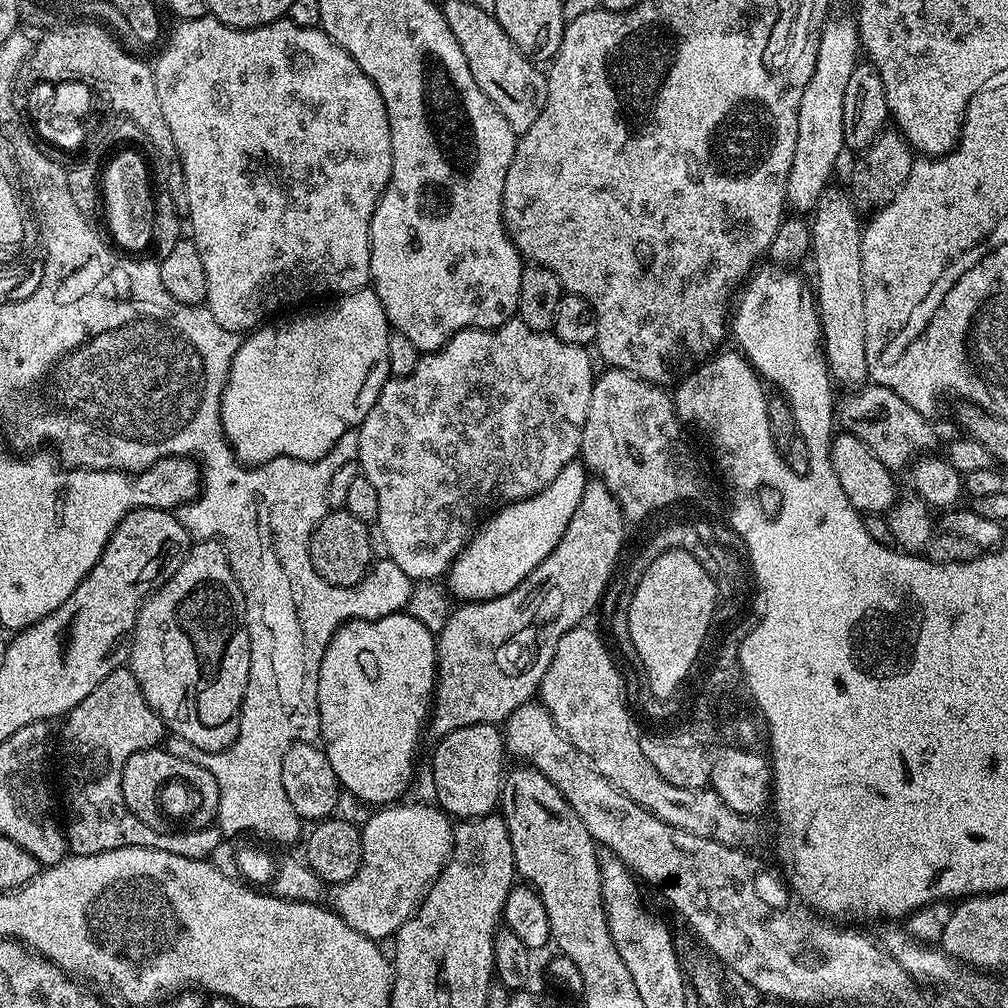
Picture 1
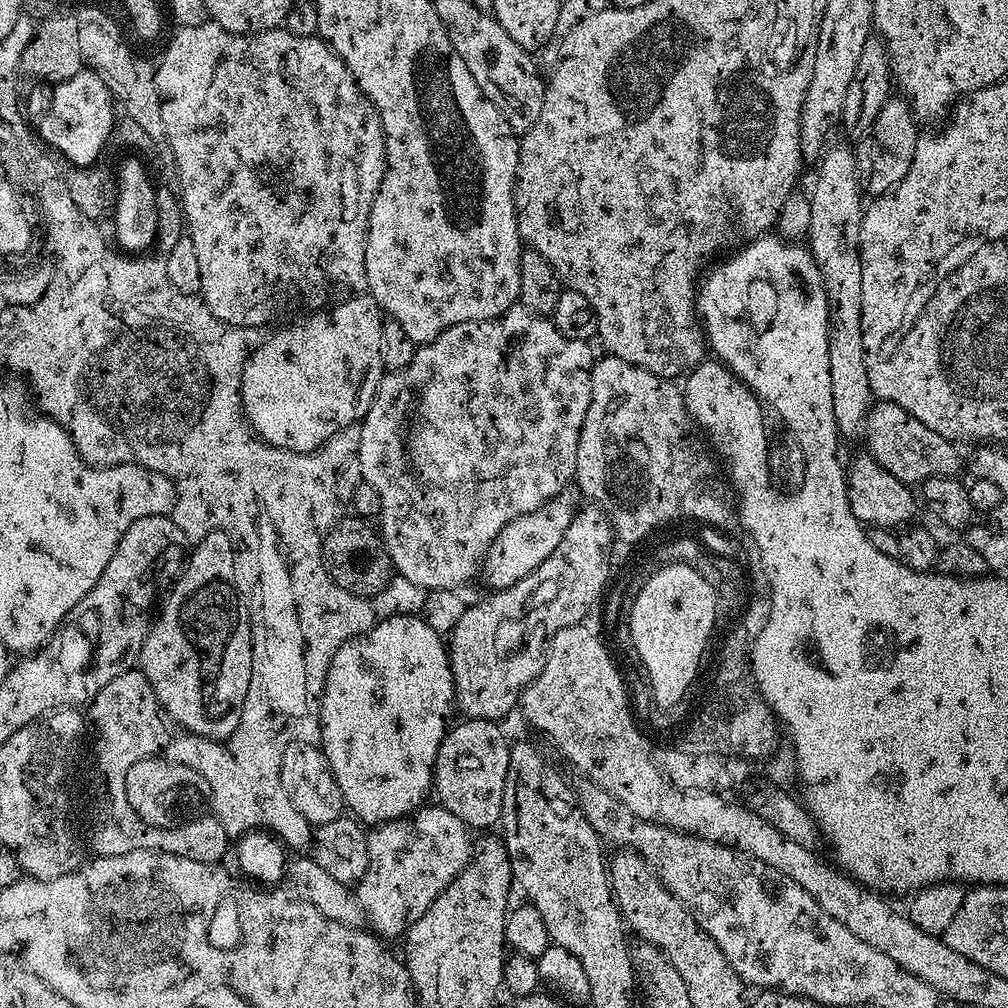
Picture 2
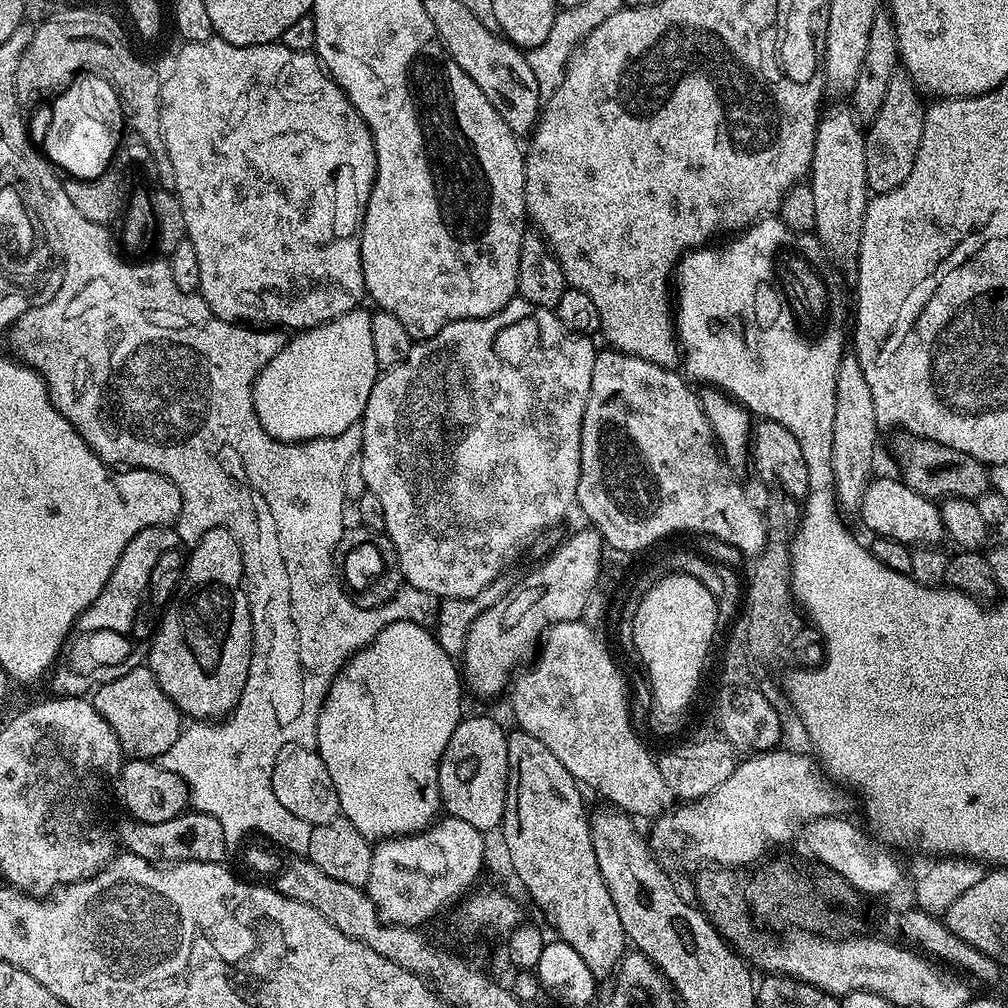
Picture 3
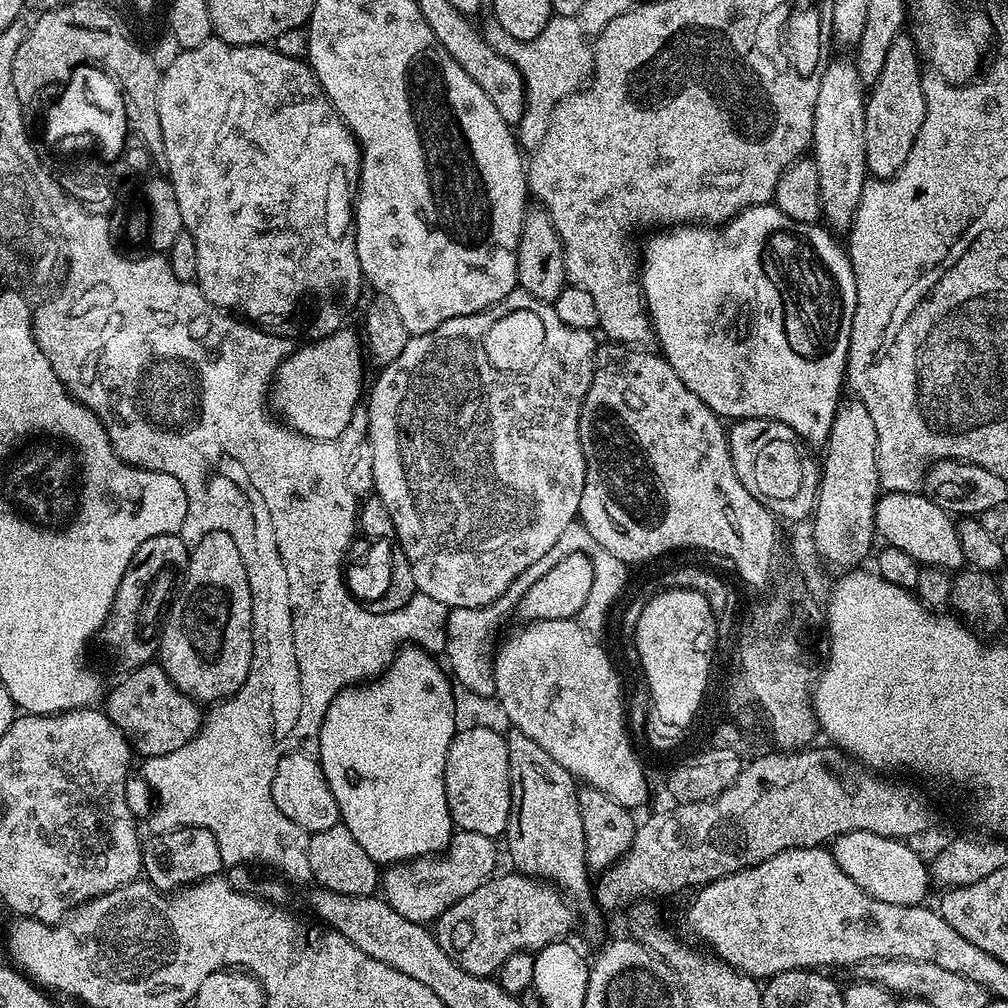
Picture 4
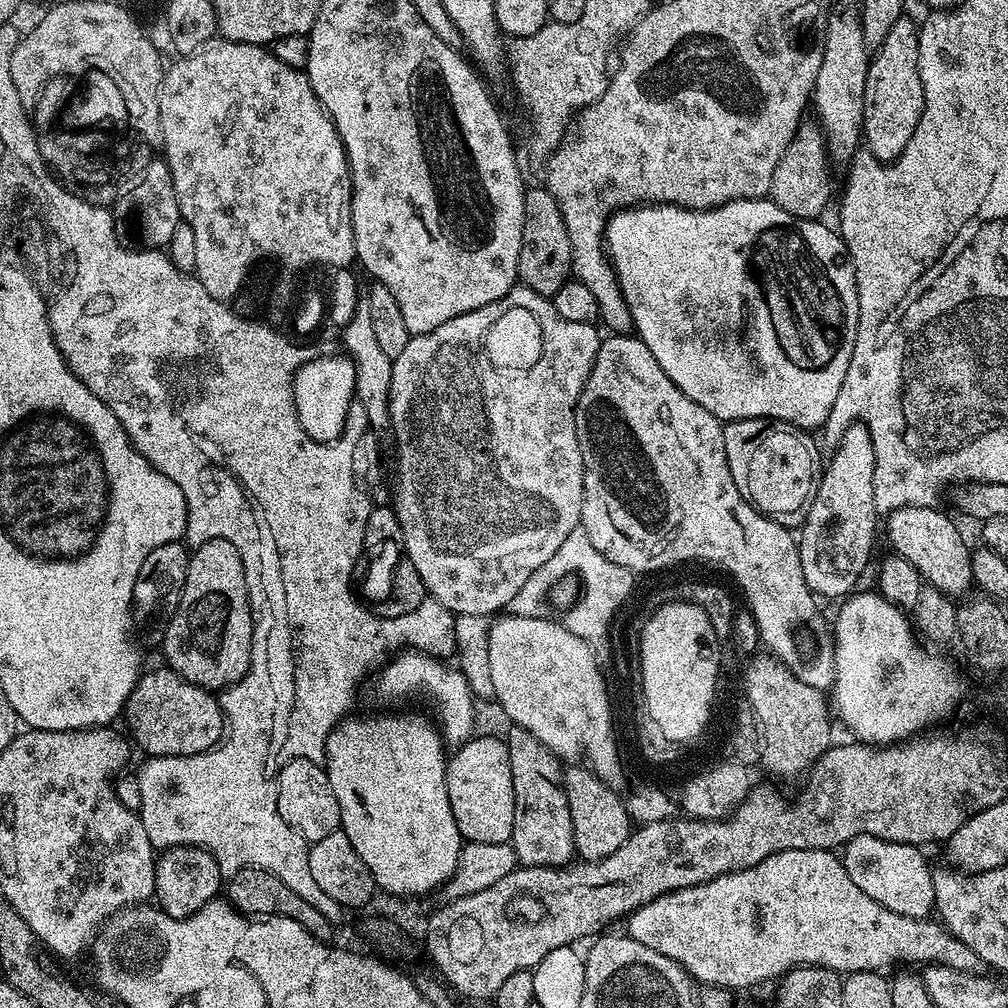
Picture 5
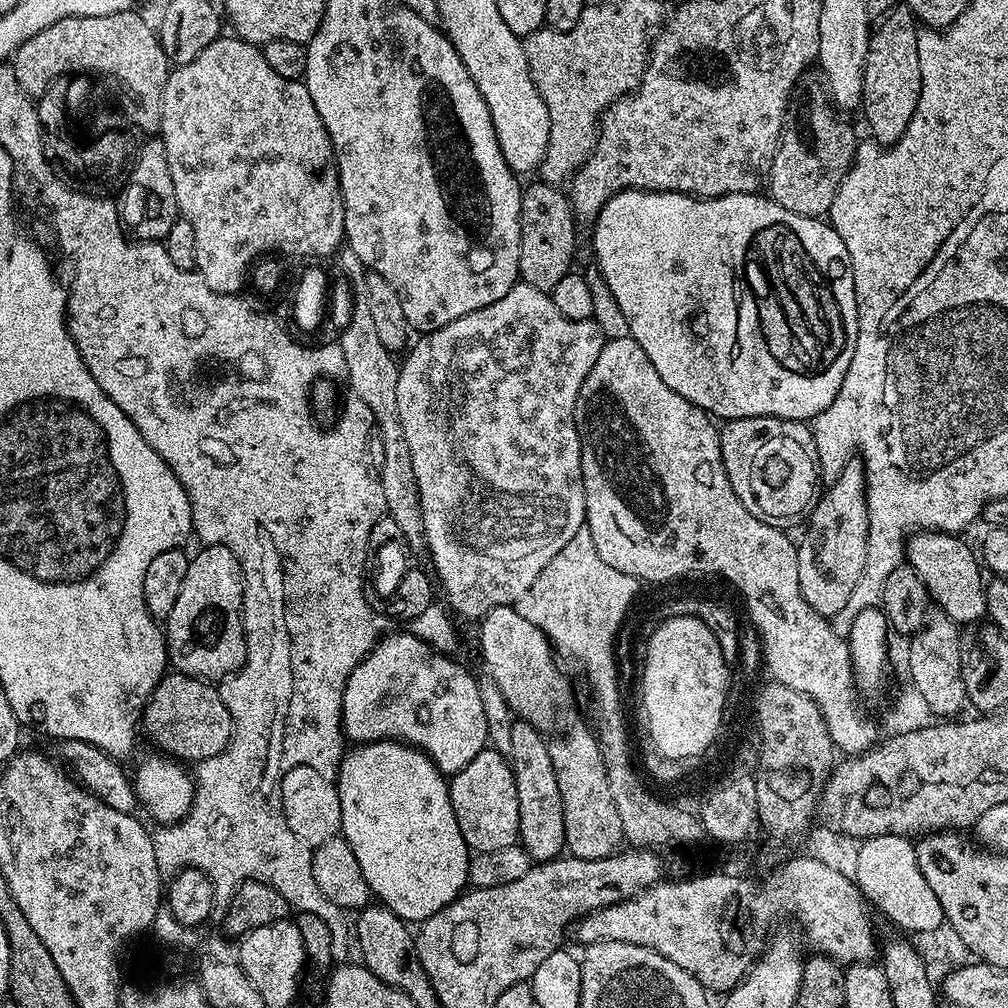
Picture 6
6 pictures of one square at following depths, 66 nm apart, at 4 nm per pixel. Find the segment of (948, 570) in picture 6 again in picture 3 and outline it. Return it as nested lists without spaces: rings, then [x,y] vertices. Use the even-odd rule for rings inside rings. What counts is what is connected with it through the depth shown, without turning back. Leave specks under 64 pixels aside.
[[[893,476],[869,479],[858,509],[861,522],[872,531],[873,537],[894,538],[909,546],[939,545],[939,540],[946,536],[939,507],[928,497],[910,490],[903,479]]]

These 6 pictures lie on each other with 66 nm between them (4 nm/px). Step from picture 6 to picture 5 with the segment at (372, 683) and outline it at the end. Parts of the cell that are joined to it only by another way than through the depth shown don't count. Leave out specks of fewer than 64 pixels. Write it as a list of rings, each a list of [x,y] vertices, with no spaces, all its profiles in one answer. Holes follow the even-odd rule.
[[[415,650],[396,652],[379,669],[380,677],[376,680],[376,688],[385,700],[385,705],[396,706],[399,700],[408,700],[411,696],[428,696],[432,708],[436,711],[435,723],[438,725],[445,745],[459,746],[471,740],[476,728],[476,704],[472,701],[472,688],[469,677],[460,673],[459,667],[441,662],[426,653]]]

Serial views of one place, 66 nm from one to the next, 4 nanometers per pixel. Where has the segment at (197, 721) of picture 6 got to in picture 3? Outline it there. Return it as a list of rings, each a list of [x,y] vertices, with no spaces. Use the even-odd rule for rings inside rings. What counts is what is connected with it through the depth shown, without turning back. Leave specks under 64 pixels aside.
[[[141,666],[101,684],[91,697],[92,704],[106,718],[110,730],[120,743],[121,753],[133,760],[155,761],[174,742],[178,742],[182,731],[182,713],[171,698],[158,686],[158,678],[147,666]]]

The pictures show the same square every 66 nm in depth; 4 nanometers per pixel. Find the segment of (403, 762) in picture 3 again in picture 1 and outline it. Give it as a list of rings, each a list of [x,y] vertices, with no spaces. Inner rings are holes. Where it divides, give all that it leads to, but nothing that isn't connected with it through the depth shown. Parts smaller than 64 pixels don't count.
[[[398,611],[391,616],[377,620],[348,620],[333,634],[332,641],[326,646],[326,654],[322,658],[322,666],[318,670],[318,714],[320,715],[320,735],[324,753],[328,756],[330,766],[334,766],[334,774],[340,780],[341,789],[352,796],[357,796],[364,804],[387,806],[399,801],[400,796],[408,788],[415,770],[416,751],[420,748],[420,735],[426,732],[426,721],[430,716],[430,705],[436,690],[436,642],[437,637],[418,618],[407,611]]]

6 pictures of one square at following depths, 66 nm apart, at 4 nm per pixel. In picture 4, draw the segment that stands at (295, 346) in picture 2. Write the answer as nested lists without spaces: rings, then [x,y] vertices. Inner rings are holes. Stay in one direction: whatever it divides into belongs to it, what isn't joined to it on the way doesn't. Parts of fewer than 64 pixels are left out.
[[[337,327],[320,340],[305,343],[303,345],[305,348],[297,347],[292,355],[280,363],[280,369],[276,371],[270,389],[270,404],[275,415],[289,428],[315,440],[332,442],[337,439],[335,436],[349,431],[352,417],[358,412],[356,403],[359,400],[361,403],[362,400],[362,392],[360,396],[360,375],[364,372],[364,360],[360,357],[362,340],[359,335],[356,337],[350,329],[344,327]]]

